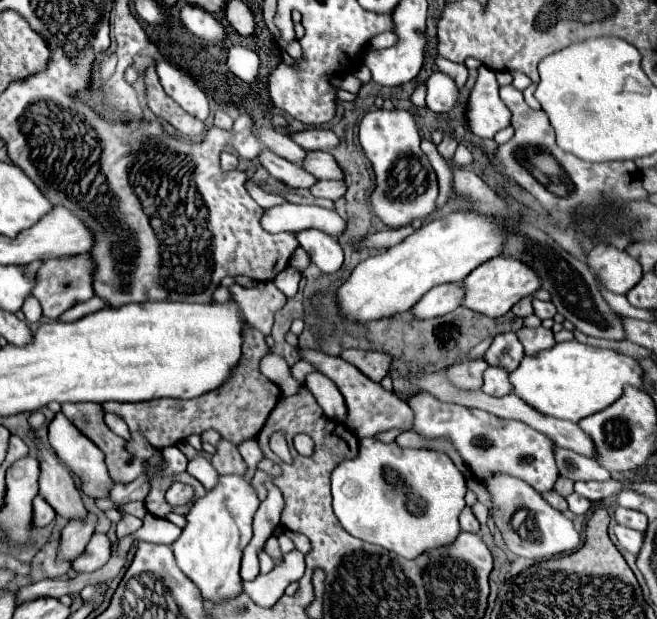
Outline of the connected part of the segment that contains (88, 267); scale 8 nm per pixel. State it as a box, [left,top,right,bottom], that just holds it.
[32,255,94,319]

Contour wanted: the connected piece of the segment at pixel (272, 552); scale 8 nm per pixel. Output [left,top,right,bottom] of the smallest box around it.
[264,535,282,565]

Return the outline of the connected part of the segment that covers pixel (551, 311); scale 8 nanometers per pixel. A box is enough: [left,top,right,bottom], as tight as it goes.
[532,299,556,319]

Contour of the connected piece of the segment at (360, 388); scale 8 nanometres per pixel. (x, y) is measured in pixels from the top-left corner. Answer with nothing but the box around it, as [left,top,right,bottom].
[298,349,414,439]

